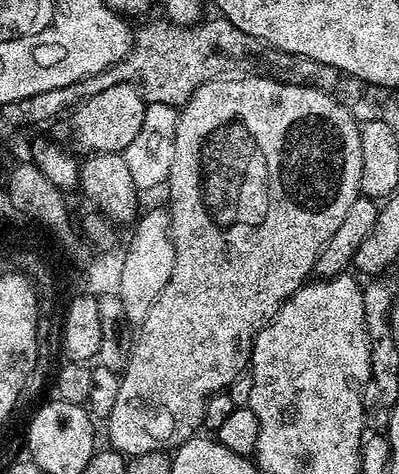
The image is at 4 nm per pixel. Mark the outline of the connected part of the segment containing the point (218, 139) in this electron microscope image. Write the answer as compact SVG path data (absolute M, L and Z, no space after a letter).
M241 74L239 77L221 77L211 79L201 85L179 108L174 133L174 159L170 161L170 173L166 180L168 187L168 203L166 210L172 244L174 245L174 269L170 273L170 281L166 281L166 289L158 293L158 301L150 305L150 313L146 313L146 321L139 324L134 342L128 352L128 362L120 375L118 397L114 409L110 409L106 420L108 439L113 448L125 457L154 453L155 451L171 452L193 438L196 430L201 430L204 421L204 410L208 398L223 392L249 366L252 358L252 343L256 334L272 322L278 309L293 295L299 287L309 282L316 266L316 254L334 237L338 225L350 213L350 205L361 198L360 178L362 177L362 141L360 140L360 124L350 117L348 110L337 99L330 97L317 87L303 87L293 83L283 83L277 79L269 79L266 75Z

